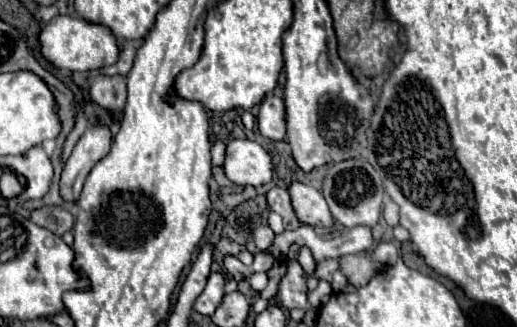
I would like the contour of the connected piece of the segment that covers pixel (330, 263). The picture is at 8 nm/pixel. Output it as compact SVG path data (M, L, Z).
M324 259L324 261L320 261L320 265L316 267L316 277L330 281L330 279L332 279L332 273L334 273L336 269L338 269L338 259Z

